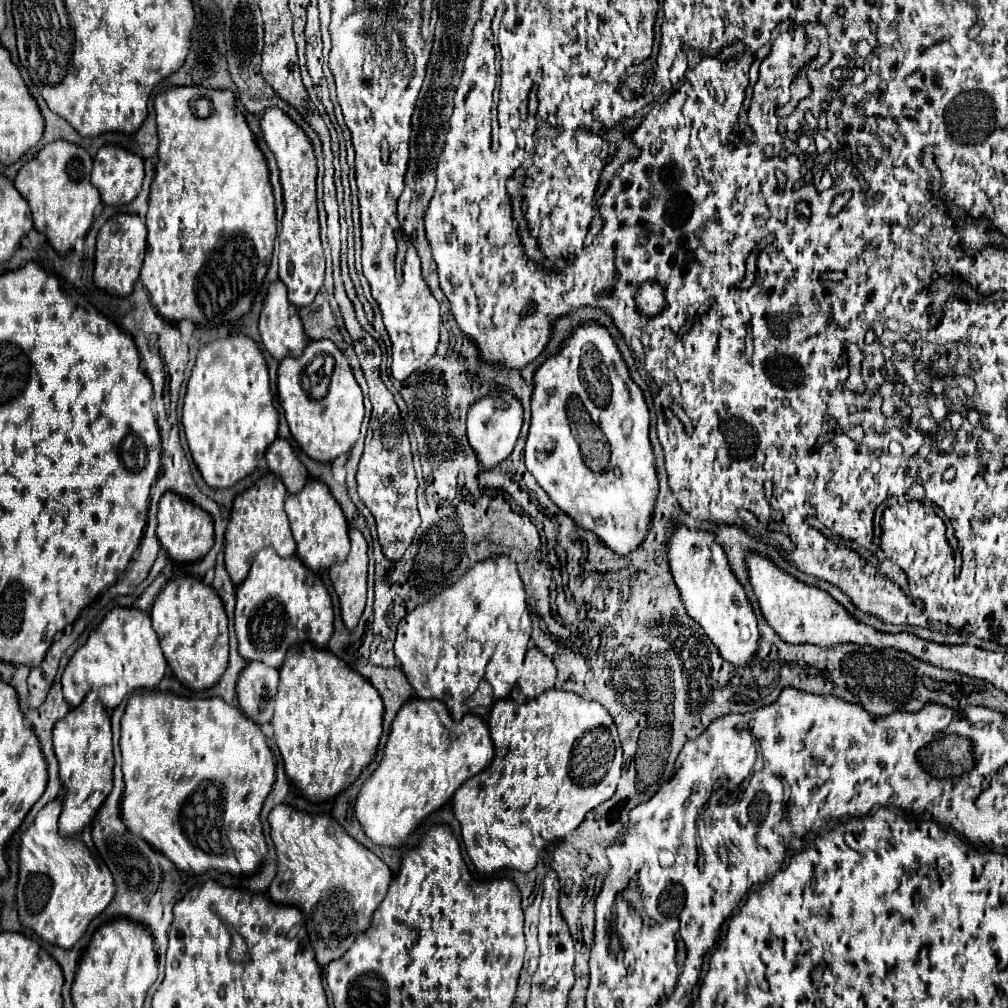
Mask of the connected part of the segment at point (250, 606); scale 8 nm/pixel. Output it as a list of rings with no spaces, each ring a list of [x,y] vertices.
[[[272,548],[256,554],[246,580],[236,588],[234,628],[238,652],[246,662],[260,660],[272,668],[280,668],[286,650],[302,640],[318,648],[326,648],[332,636],[332,600],[322,580],[300,564],[298,556],[280,558]]]

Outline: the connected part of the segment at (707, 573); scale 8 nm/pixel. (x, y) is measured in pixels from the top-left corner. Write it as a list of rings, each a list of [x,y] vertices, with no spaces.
[[[676,526],[672,538],[668,540],[668,558],[674,582],[680,588],[688,614],[704,628],[720,656],[734,666],[750,664],[760,642],[758,620],[716,538],[712,534],[694,534],[686,526]]]

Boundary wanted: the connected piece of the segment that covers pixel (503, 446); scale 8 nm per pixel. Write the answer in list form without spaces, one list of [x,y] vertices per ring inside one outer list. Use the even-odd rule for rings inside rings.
[[[494,392],[490,396],[476,400],[470,406],[470,410],[468,410],[468,442],[476,452],[480,470],[494,468],[512,454],[514,444],[520,434],[520,428],[522,428],[522,414],[524,414],[522,404],[508,392],[504,392],[504,394]]]

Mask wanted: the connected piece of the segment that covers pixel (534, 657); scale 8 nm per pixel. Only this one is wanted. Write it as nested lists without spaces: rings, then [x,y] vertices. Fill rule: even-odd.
[[[528,648],[524,656],[524,668],[518,680],[528,680],[534,686],[536,694],[542,694],[554,688],[556,680],[556,666],[550,656],[540,652],[538,648]]]

